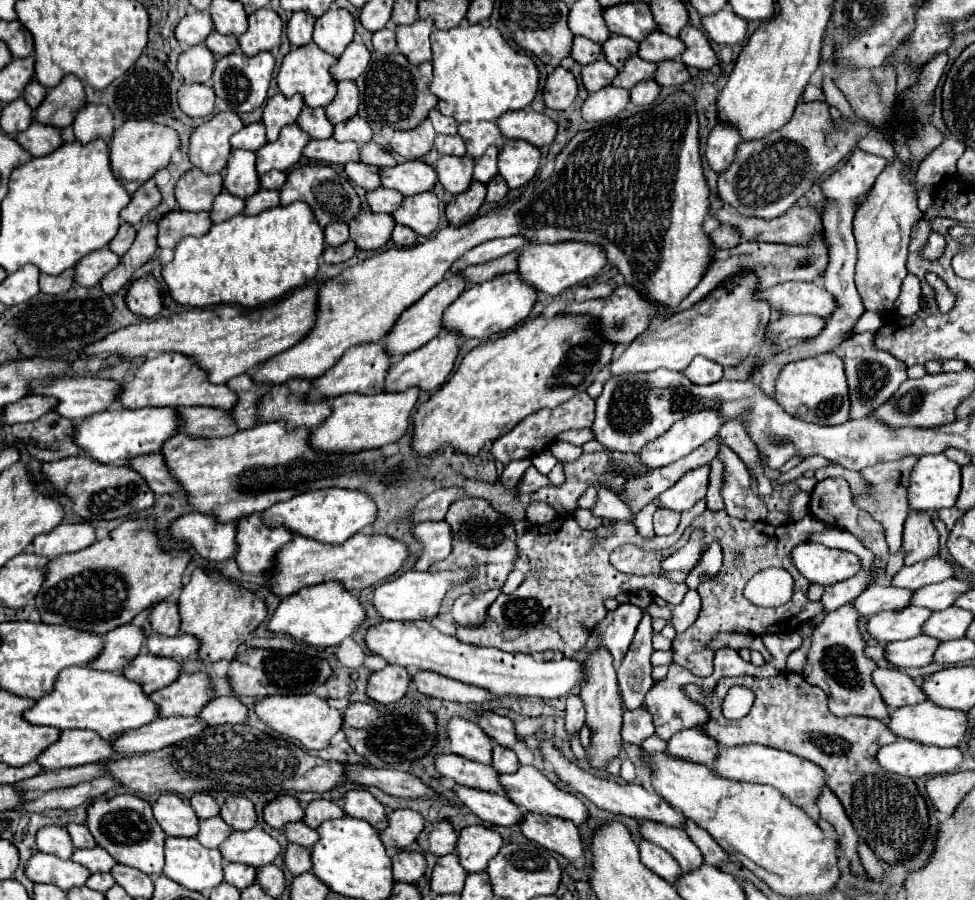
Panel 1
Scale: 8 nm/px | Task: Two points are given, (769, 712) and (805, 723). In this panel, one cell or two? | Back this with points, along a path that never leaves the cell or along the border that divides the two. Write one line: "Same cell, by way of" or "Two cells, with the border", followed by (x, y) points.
Same cell, by way of (792, 731)

